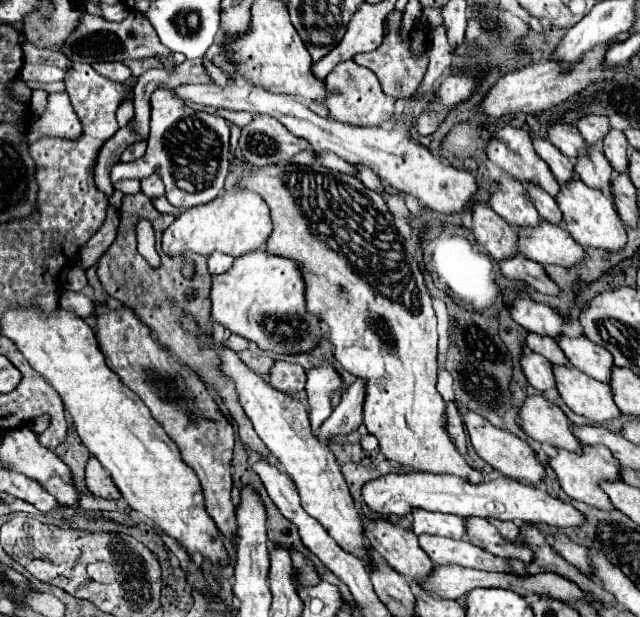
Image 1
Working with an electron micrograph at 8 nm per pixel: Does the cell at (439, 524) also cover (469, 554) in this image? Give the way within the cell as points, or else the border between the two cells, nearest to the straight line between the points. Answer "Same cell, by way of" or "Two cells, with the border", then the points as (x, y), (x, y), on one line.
Two cells, with the border (418, 536), (427, 534), (439, 537), (448, 537), (456, 540), (466, 540)

